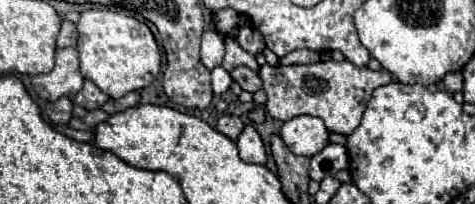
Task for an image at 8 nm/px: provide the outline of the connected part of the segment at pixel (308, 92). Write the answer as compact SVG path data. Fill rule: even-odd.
M348 60L334 62L316 62L308 66L270 66L264 64L260 70L260 78L264 82L264 92L268 96L266 112L274 120L290 120L294 116L316 116L322 118L326 128L330 132L338 132L342 136L352 134L356 126L360 124L360 118L364 116L364 110L368 106L368 98L372 92L388 82L392 82L390 72L386 70L366 70L350 64Z

